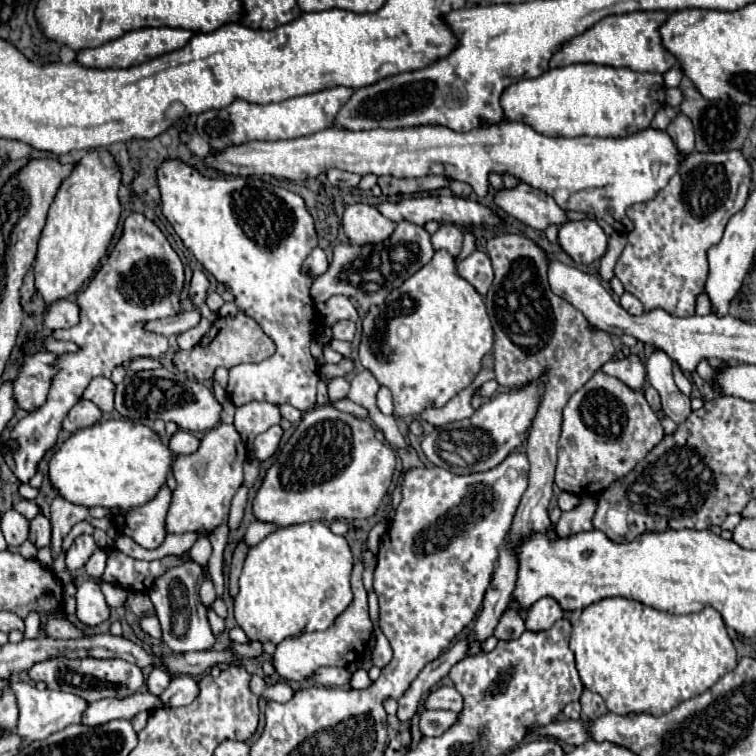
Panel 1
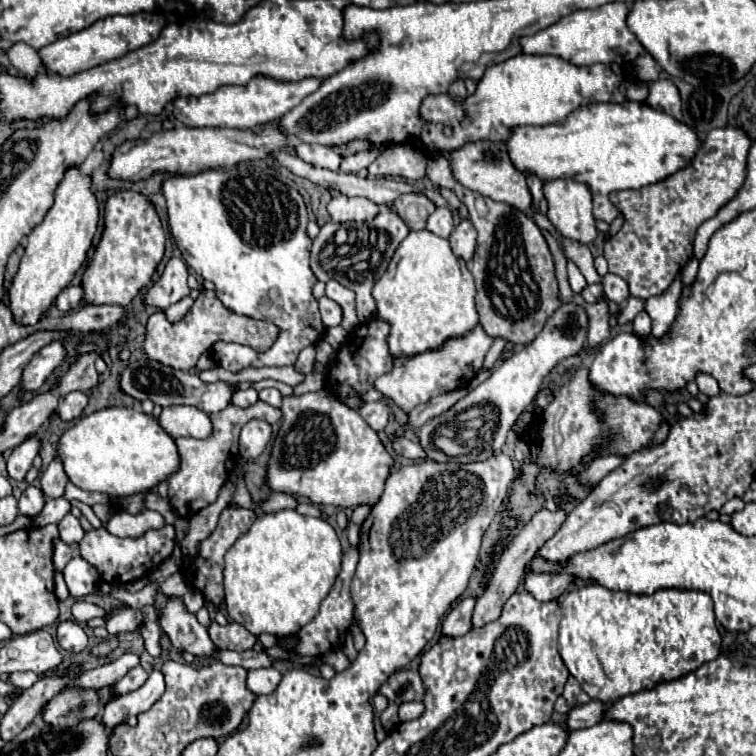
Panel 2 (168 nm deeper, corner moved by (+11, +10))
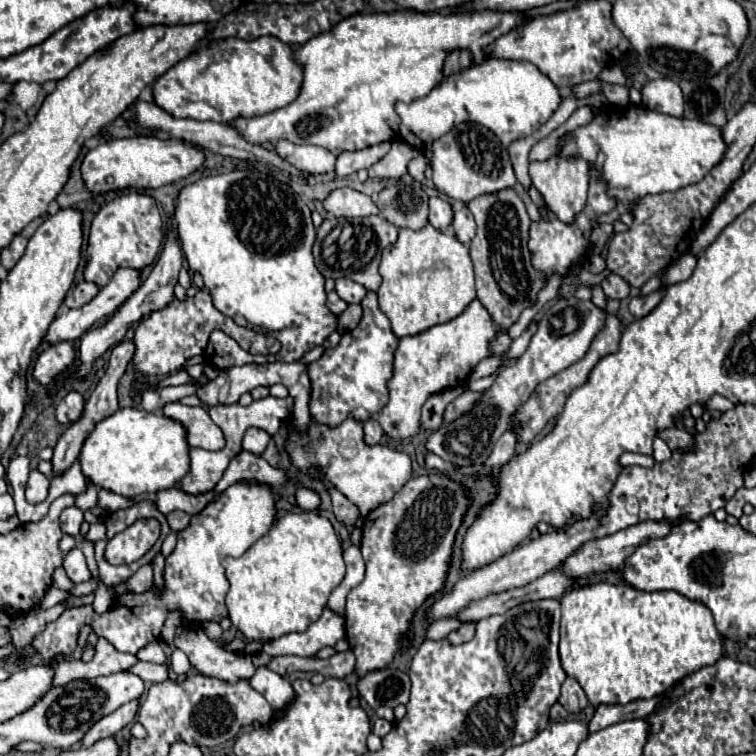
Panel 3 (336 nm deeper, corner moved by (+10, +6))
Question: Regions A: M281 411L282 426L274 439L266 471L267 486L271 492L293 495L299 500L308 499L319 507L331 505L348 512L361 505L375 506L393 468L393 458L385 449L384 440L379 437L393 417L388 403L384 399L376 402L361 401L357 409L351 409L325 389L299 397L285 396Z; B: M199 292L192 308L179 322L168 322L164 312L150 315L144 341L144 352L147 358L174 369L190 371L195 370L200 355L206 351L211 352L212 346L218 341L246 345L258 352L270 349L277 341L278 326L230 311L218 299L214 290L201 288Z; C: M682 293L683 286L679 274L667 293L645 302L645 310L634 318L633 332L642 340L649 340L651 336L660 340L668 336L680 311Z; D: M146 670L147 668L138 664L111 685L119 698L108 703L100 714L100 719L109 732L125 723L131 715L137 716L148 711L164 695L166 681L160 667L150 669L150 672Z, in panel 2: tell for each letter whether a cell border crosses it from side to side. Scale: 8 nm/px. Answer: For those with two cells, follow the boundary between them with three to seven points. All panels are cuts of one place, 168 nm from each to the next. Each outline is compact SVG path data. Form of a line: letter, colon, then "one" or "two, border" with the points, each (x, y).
A: two, border (355, 409), (359, 416), (373, 430), (380, 433)
B: one
C: two, border (644, 310), (651, 320), (651, 335)
D: two, border (149, 672), (147, 678), (139, 687), (119, 696)

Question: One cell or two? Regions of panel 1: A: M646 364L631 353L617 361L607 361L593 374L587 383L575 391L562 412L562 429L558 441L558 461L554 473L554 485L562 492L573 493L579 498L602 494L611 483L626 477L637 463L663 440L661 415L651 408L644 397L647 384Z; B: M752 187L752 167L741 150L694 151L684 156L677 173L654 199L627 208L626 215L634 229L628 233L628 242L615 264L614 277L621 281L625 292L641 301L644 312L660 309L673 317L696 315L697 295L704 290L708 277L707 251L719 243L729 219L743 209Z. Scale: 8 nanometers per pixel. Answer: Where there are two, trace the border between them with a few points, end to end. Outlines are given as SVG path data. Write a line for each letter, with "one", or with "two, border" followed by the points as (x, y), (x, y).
A: two, border (600, 369), (618, 378), (633, 390), (643, 390)
B: one

